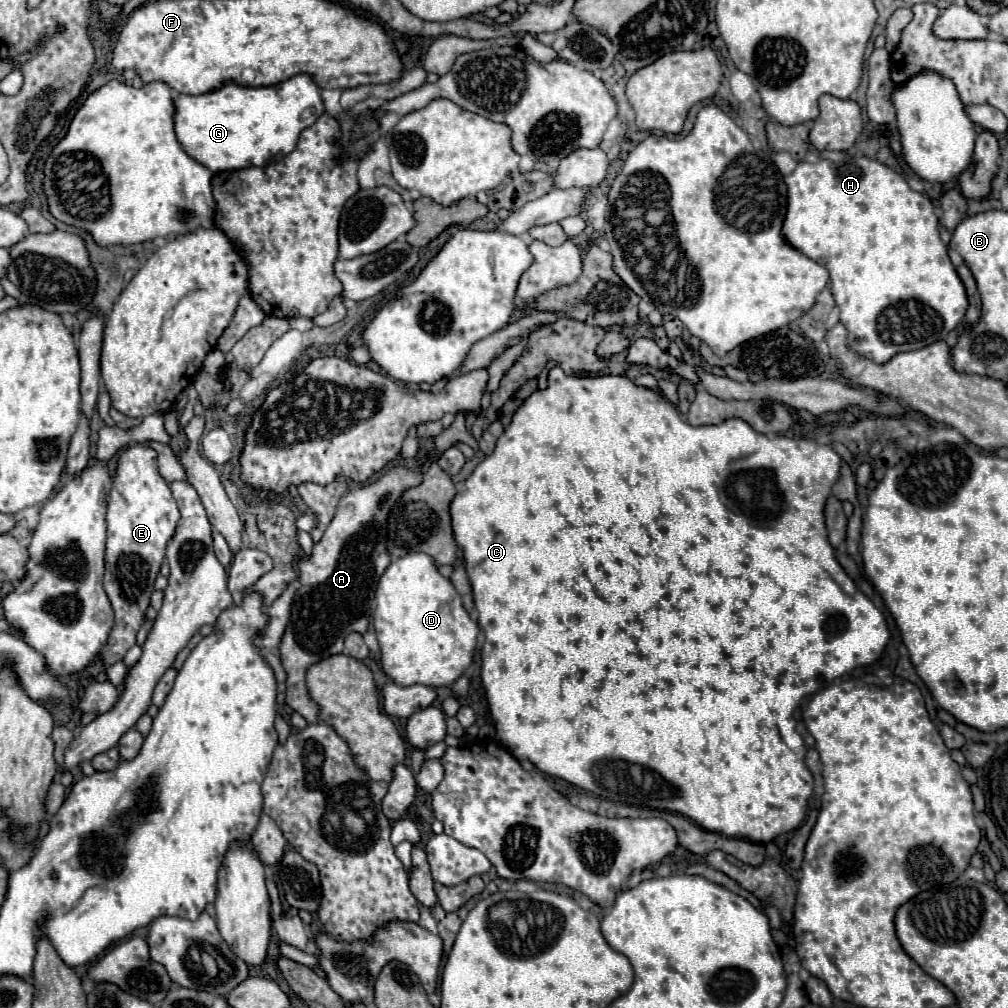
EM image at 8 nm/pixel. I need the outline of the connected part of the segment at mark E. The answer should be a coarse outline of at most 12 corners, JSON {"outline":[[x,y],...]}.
{"outline":[[129,445],[107,507],[109,667],[135,645],[179,521],[151,447]]}

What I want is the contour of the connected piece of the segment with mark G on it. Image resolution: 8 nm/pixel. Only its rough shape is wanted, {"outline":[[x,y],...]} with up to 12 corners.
{"outline":[[299,73],[175,99],[175,133],[213,173],[291,153],[323,113]]}

